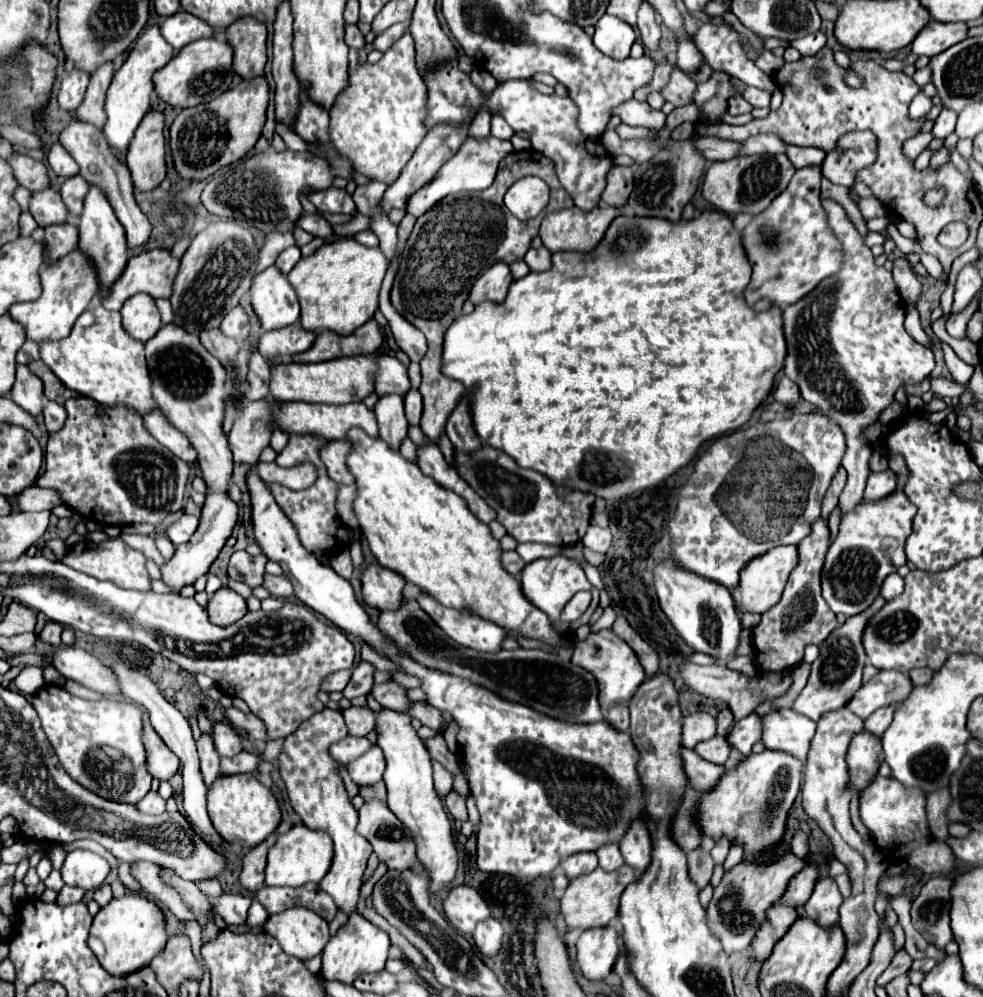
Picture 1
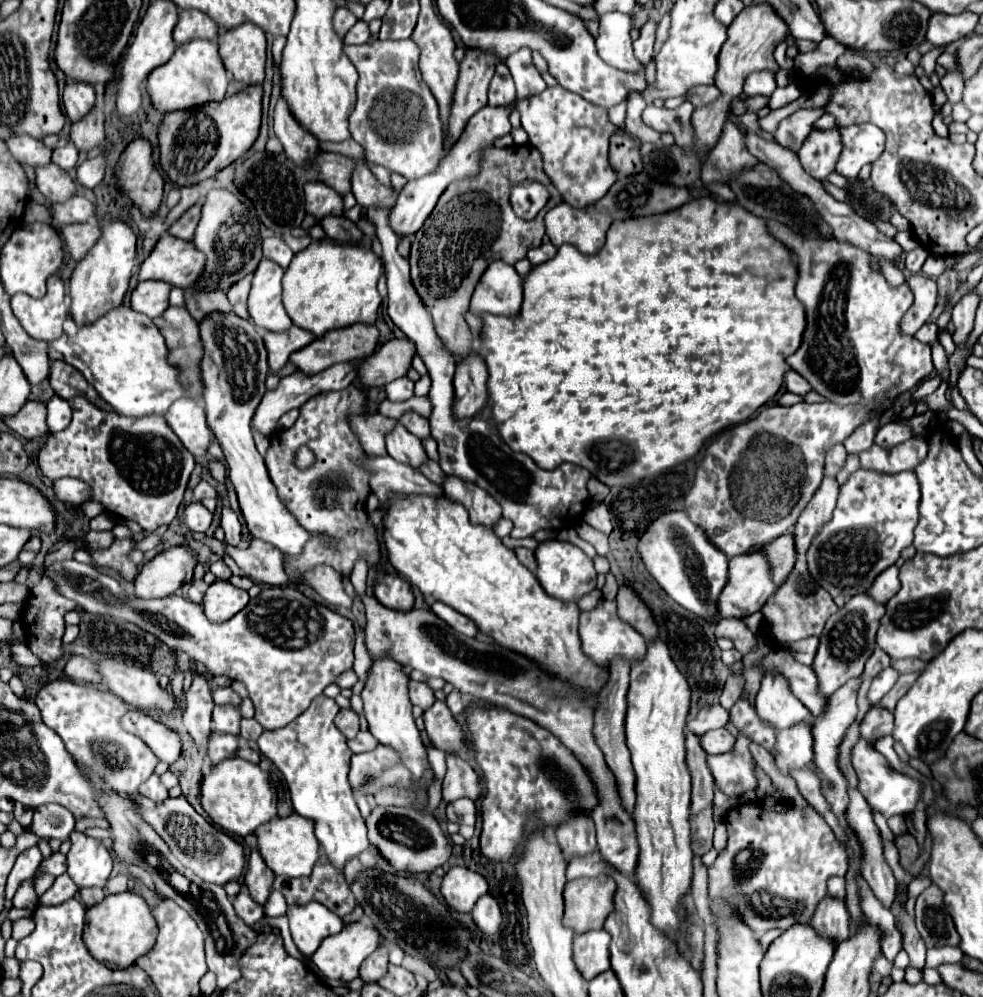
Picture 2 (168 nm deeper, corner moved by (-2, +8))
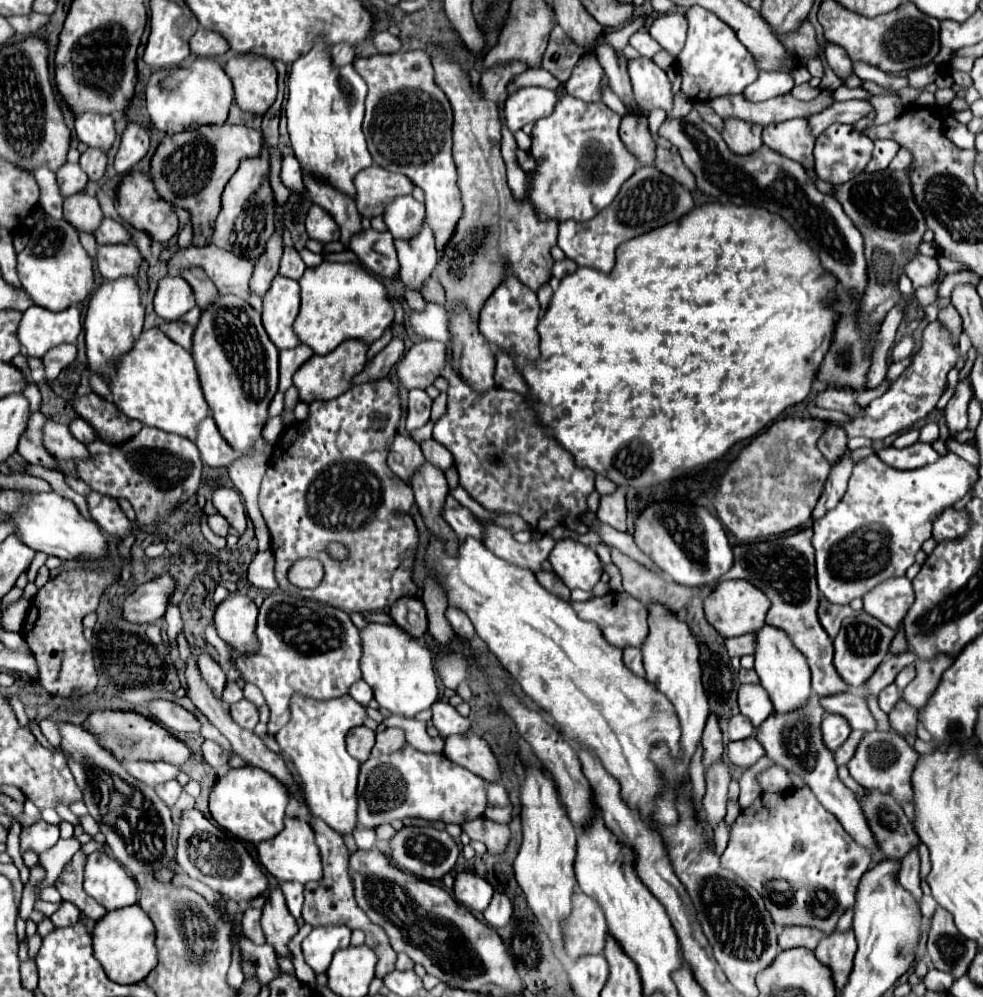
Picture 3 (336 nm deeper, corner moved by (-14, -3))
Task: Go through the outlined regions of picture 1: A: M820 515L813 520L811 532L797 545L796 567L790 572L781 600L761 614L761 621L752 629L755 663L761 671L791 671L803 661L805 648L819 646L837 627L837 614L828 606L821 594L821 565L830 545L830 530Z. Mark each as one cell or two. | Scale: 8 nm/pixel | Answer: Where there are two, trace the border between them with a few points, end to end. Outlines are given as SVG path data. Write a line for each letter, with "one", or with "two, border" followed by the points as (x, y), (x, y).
A: one

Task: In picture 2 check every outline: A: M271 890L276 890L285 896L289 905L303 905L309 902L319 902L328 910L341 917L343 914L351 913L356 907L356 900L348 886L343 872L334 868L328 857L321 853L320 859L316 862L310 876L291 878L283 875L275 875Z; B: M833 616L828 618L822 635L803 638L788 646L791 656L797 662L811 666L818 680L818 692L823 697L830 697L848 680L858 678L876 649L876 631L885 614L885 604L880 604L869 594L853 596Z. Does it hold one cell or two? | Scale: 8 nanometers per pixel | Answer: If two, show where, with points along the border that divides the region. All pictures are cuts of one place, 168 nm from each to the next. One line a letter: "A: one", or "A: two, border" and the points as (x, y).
A: one
B: two, border (819, 637), (816, 651), (811, 665)

